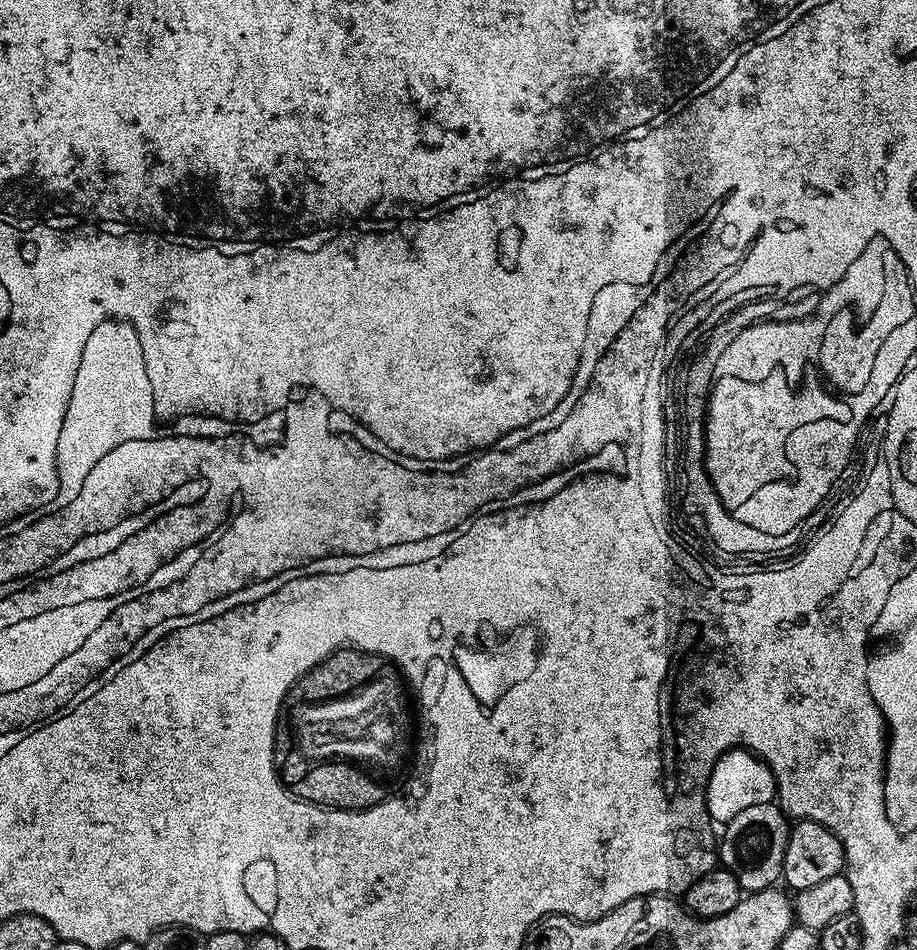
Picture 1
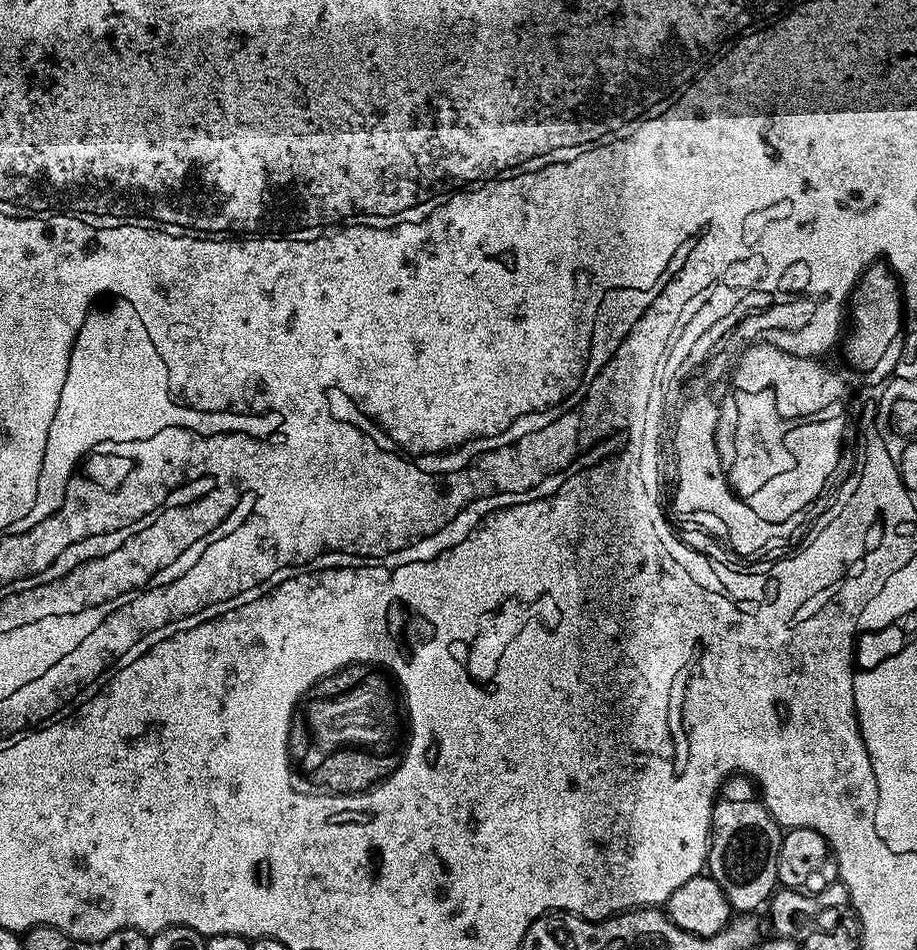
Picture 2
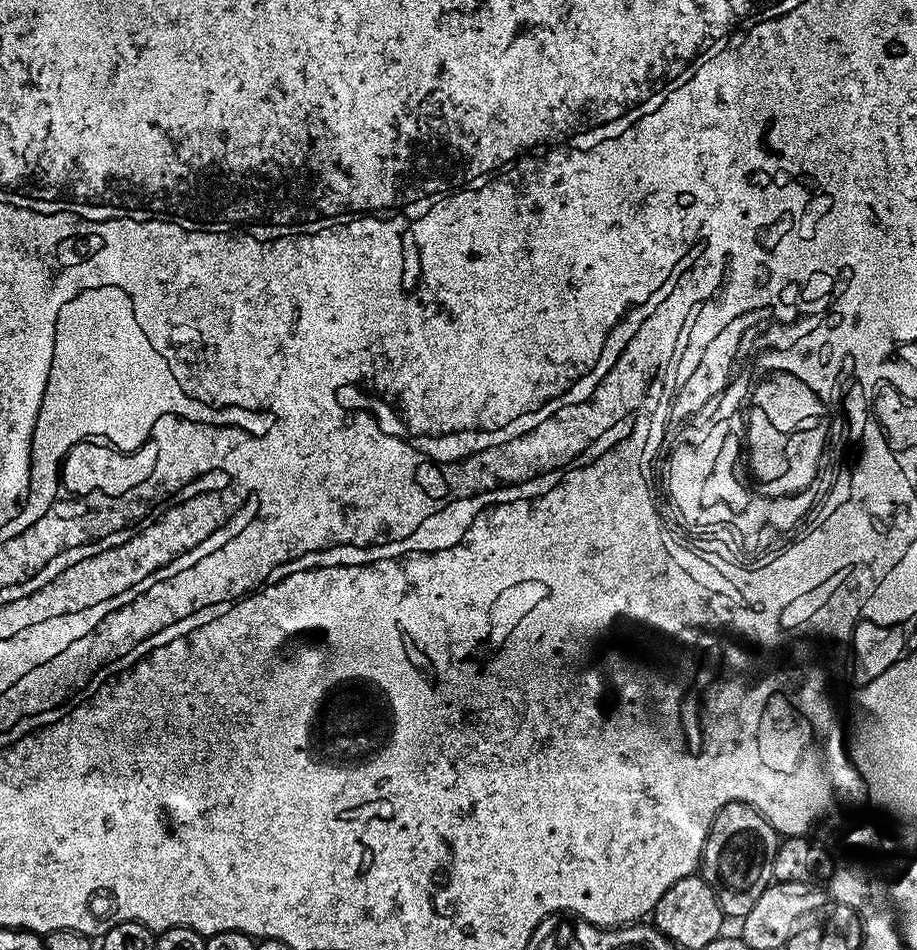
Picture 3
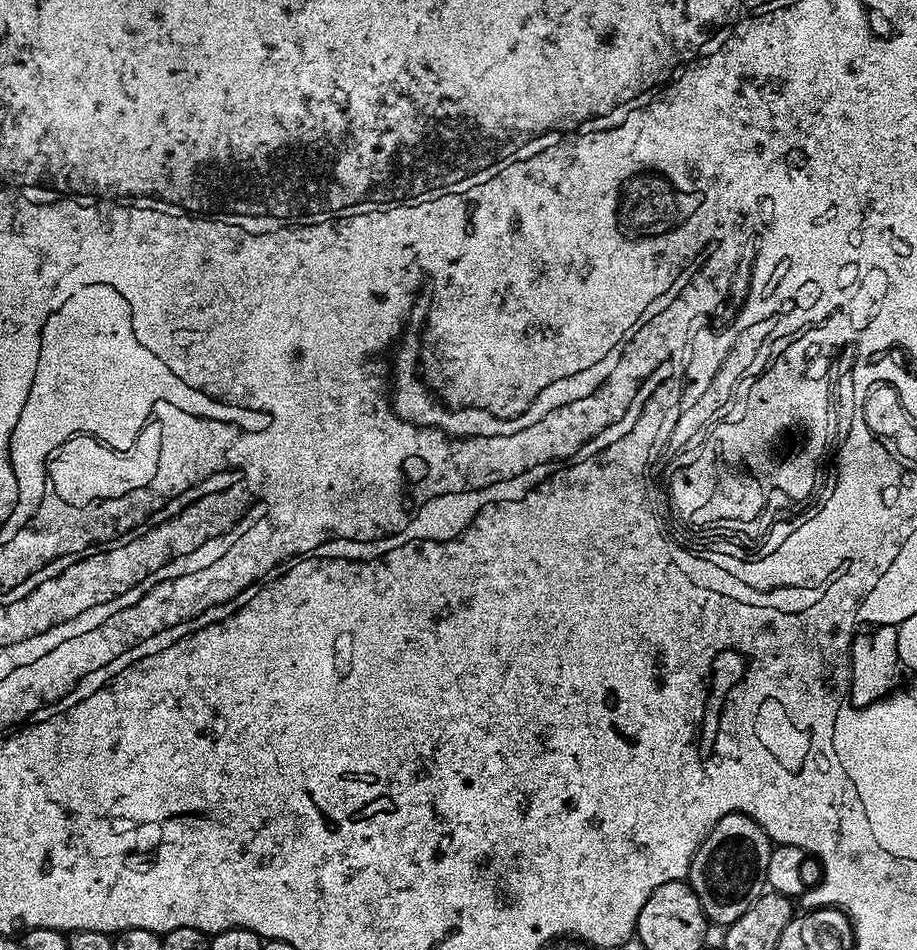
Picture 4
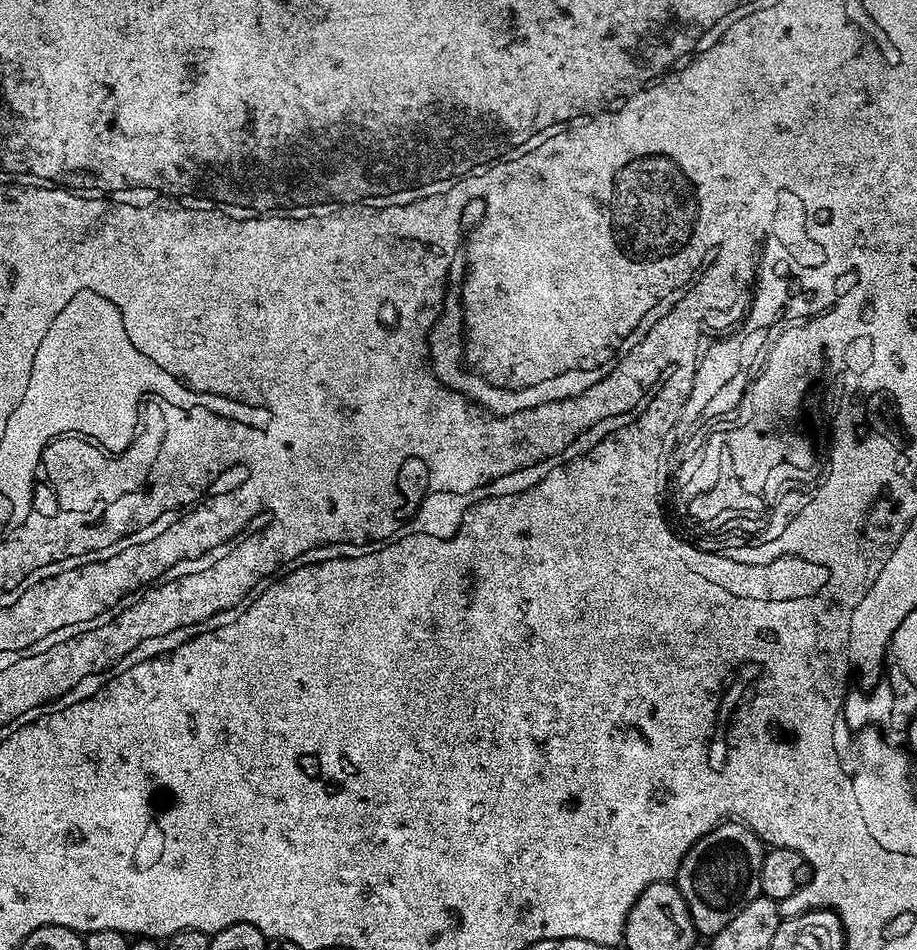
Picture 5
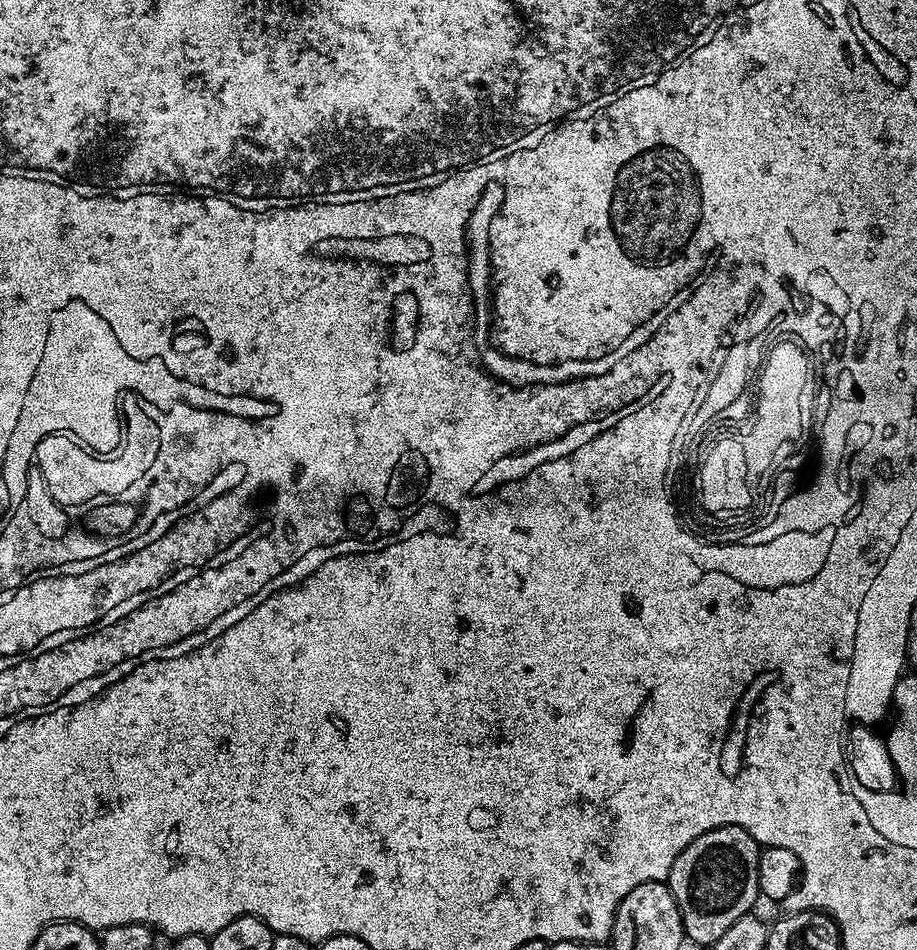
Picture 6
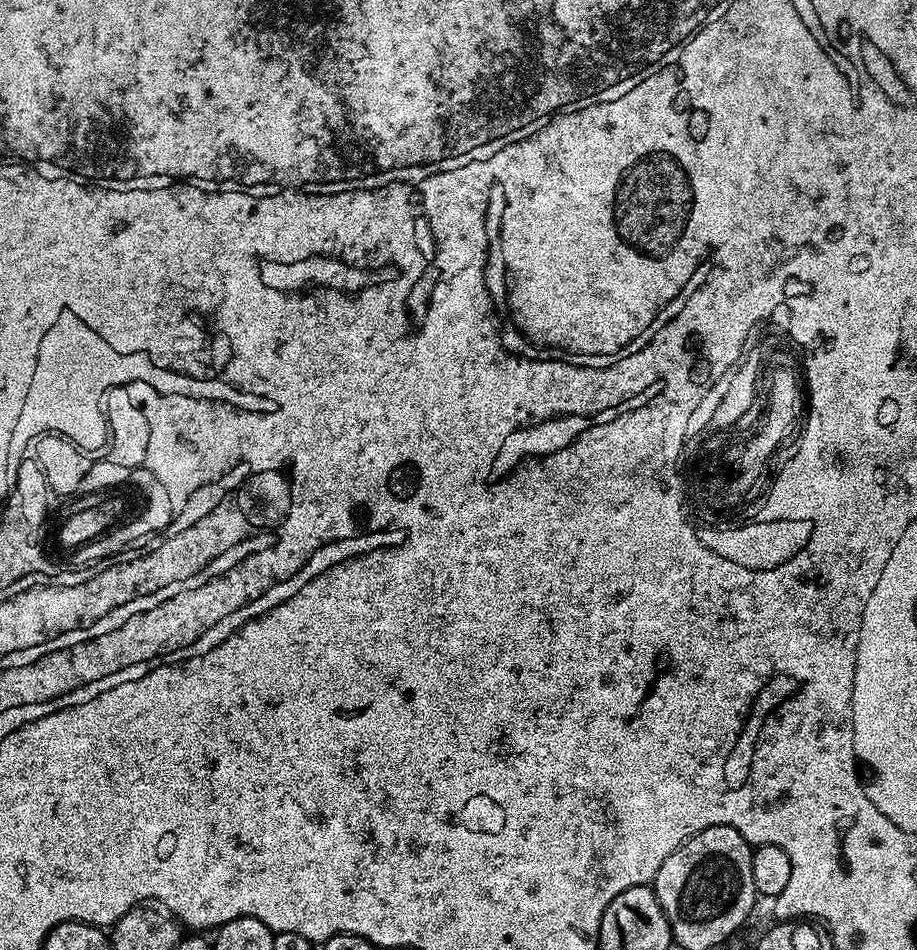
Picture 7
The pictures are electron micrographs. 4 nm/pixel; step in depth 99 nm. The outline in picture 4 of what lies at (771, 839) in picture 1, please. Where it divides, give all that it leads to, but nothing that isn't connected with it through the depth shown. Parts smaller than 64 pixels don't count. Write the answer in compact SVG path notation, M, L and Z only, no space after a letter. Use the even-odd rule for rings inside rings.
M743 811L722 817L706 834L690 862L686 883L698 894L704 915L713 925L733 924L766 890L766 866L774 847L764 827Z

